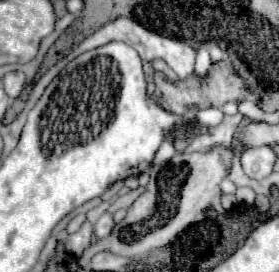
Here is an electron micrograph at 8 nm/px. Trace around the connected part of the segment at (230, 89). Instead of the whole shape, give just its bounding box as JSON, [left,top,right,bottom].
[155,64,245,114]

